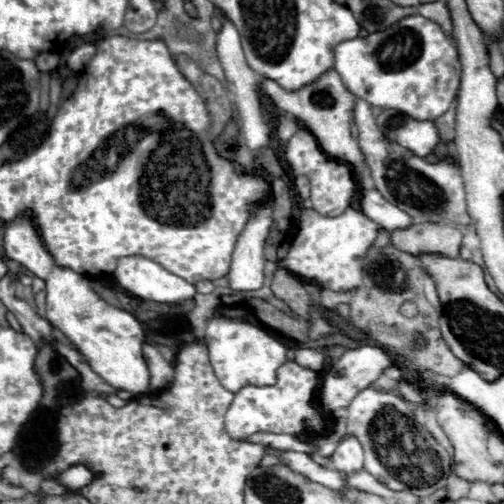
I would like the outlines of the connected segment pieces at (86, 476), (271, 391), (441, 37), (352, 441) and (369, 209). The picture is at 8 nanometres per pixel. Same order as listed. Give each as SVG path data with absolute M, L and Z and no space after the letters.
M72 466L58 476L58 482L64 484L68 490L78 492L82 486L90 484L92 478L94 478L94 474L86 466Z
M286 362L278 368L278 382L274 386L246 386L234 394L234 402L226 412L226 432L234 440L246 440L256 432L284 432L292 436L302 436L306 430L324 432L328 422L314 406L316 388L318 374L314 370Z
M420 14L408 16L386 30L338 44L334 48L334 70L356 98L366 100L372 106L400 110L416 120L436 120L442 116L450 108L460 86L460 58L456 44L442 32L442 28L438 28L438 24Z
M350 434L344 436L332 454L332 466L338 472L352 474L352 472L362 470L362 462L364 462L364 452L362 452L362 446L358 444L358 440Z
M362 188L360 192L360 206L368 218L378 222L386 230L396 230L396 228L410 228L414 224L412 216L406 216L398 206L390 204L376 188Z

